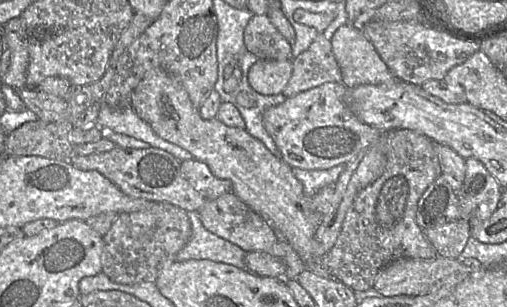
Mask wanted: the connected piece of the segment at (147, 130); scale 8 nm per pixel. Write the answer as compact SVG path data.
M101 102L99 106L96 123L100 127L147 142L151 147L165 150L180 161L193 158L192 154L184 148L157 135L131 106L114 108L104 102Z

